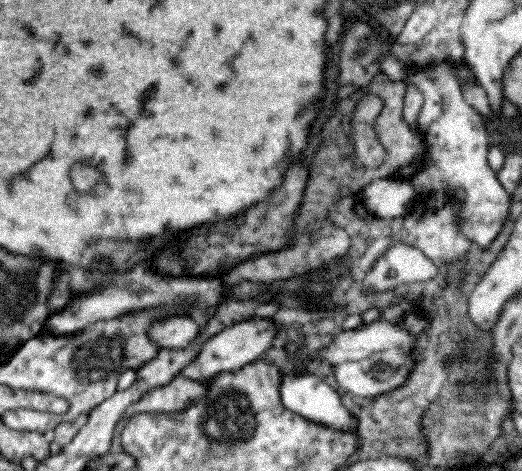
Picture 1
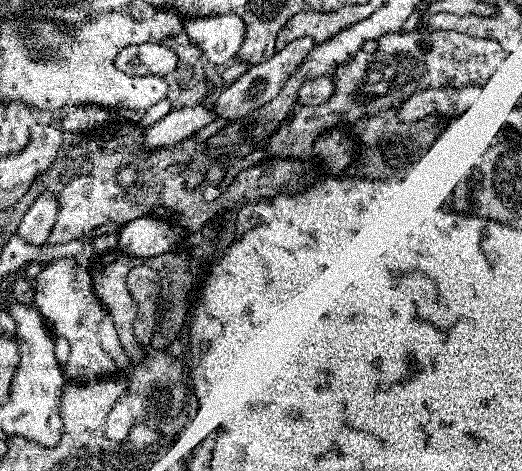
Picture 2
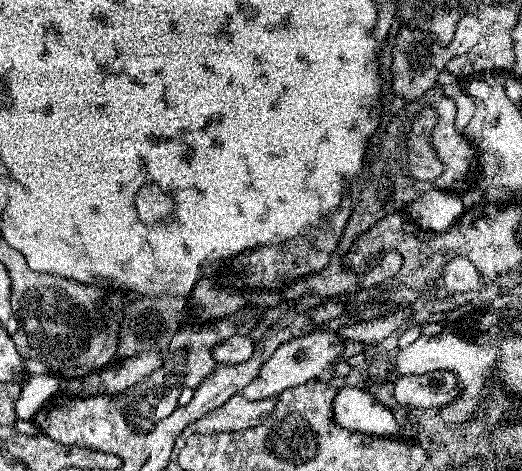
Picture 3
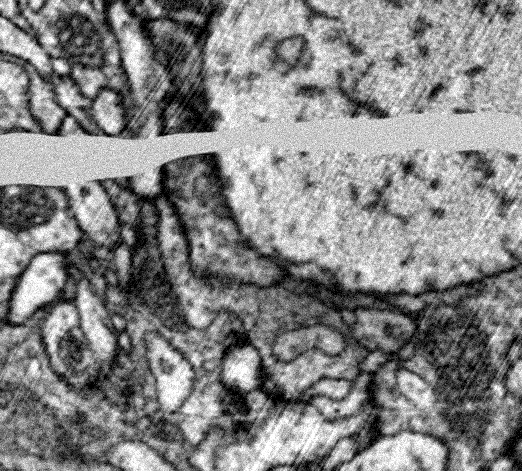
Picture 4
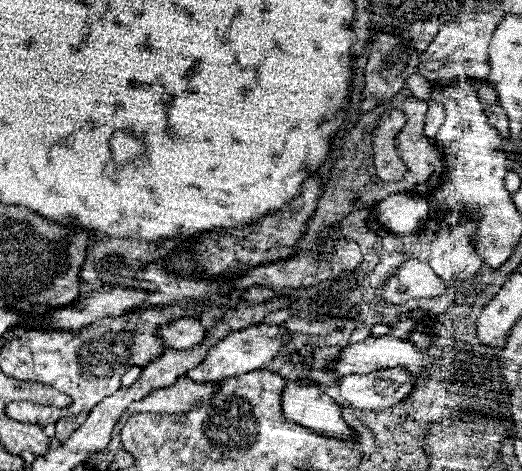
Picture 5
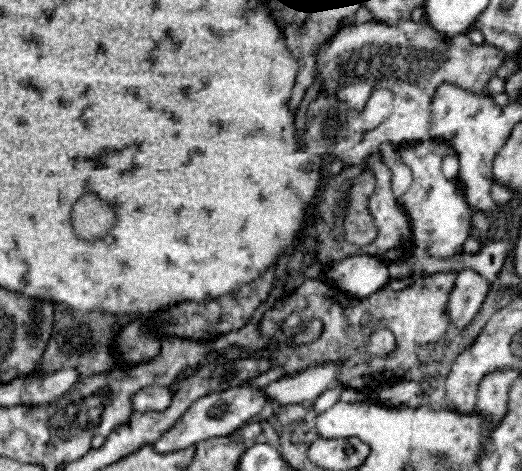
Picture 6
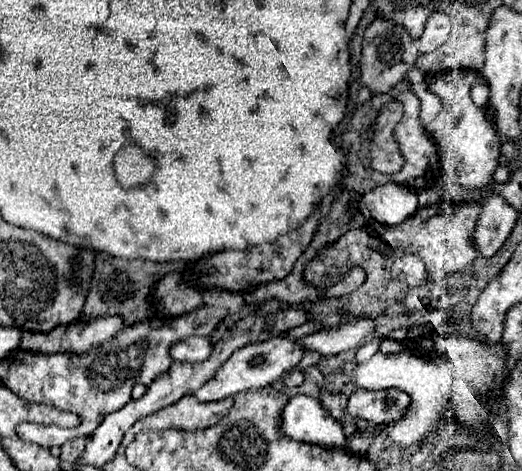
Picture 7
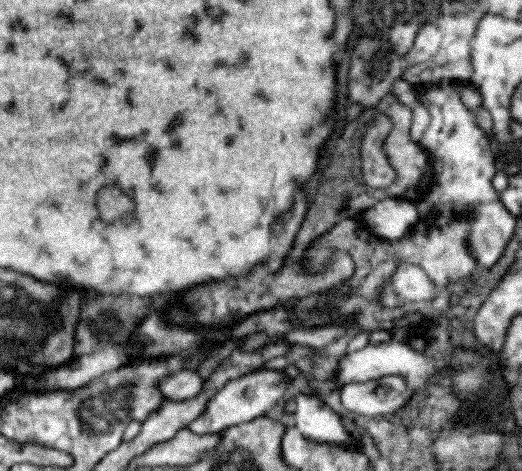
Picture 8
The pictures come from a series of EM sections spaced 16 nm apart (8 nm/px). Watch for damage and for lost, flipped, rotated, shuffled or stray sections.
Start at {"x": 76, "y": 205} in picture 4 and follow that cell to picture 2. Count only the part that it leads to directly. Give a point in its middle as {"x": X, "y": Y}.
{"x": 255, "y": 87}

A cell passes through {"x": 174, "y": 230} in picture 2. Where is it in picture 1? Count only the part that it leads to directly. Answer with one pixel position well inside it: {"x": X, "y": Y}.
{"x": 387, "y": 198}

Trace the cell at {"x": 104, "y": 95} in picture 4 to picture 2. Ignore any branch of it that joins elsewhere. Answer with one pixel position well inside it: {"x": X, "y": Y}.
{"x": 315, "y": 92}

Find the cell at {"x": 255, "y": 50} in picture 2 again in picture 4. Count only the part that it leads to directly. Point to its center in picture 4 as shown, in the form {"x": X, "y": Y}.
{"x": 4, "y": 215}

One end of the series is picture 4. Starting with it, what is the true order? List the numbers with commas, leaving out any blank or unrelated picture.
4, 1, 5, 8, 3, 7, 6, 2

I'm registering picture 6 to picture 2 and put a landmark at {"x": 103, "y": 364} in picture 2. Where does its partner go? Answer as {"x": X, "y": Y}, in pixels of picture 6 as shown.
{"x": 412, "y": 153}

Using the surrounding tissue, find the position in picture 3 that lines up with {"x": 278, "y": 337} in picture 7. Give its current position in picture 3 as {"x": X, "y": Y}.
{"x": 320, "y": 329}

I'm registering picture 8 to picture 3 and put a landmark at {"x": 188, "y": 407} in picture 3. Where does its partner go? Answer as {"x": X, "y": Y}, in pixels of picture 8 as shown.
{"x": 135, "y": 439}

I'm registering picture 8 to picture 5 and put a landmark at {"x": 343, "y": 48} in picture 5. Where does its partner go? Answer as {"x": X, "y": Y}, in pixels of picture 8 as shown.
{"x": 324, "y": 58}

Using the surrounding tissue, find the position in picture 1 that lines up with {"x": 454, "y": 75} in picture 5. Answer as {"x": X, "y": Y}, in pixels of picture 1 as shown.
{"x": 430, "y": 56}

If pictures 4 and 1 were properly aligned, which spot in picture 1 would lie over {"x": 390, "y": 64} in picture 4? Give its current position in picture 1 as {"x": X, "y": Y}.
{"x": 101, "y": 77}

